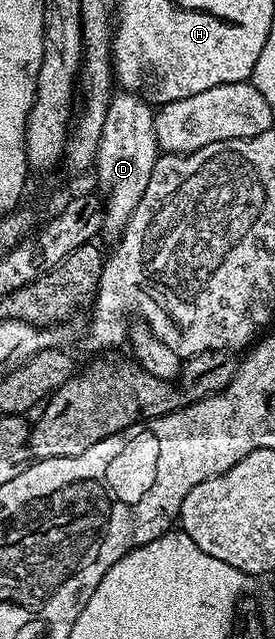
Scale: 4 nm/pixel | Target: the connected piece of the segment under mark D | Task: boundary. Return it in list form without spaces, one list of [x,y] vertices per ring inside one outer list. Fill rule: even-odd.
[[[115,92],[107,107],[102,136],[99,138],[99,147],[96,150],[94,172],[96,171],[98,183],[104,190],[101,232],[105,236],[110,236],[110,239],[117,238],[124,231],[150,183],[150,175],[160,155],[153,129],[154,119],[153,106],[135,92]]]

